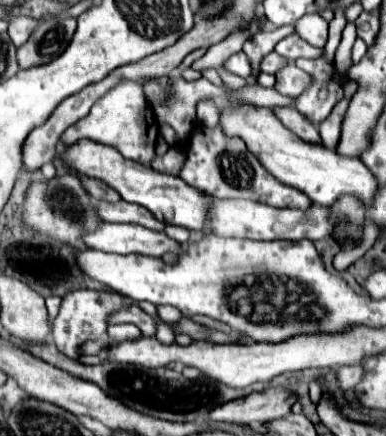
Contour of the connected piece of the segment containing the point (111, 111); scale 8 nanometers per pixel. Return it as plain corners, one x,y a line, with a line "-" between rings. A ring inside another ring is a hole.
123,80
115,88
111,88
107,94
103,94
93,104
91,112
83,120
79,120
75,126
69,126
61,134
61,142
65,146
71,146
83,138
87,138
93,142
101,142
105,146
113,146
129,160
149,164
149,160
155,156
157,134
159,134
159,128
155,122
155,114
153,114
151,106
145,102
141,84
131,82
131,80

